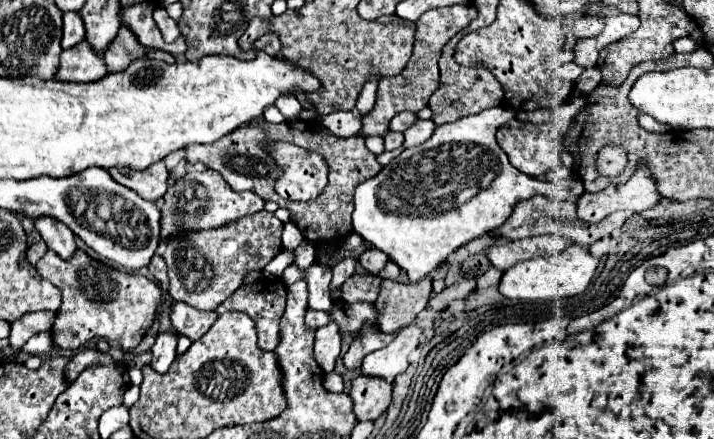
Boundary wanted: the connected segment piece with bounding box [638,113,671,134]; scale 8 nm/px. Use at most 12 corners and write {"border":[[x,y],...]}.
{"border":[[639,114],[639,125],[649,132],[663,134],[671,128],[647,114]]}

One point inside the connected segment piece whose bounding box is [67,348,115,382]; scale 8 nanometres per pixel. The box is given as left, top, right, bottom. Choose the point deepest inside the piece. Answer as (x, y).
(85, 358)

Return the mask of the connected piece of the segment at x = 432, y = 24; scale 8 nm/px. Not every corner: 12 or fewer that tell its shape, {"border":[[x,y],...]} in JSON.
{"border":[[473,4],[425,12],[401,74],[381,78],[361,134],[385,136],[439,86],[443,46],[477,18]]}

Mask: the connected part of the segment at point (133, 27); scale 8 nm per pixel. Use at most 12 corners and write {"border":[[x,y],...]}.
{"border":[[133,4],[119,12],[119,20],[147,48],[171,52],[187,50],[183,36],[163,42],[153,20],[157,4]]}

